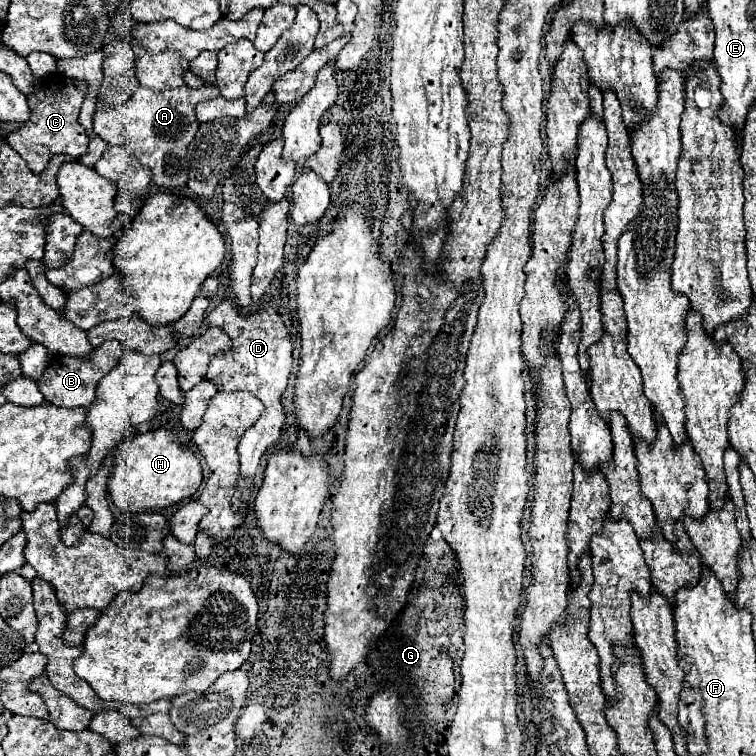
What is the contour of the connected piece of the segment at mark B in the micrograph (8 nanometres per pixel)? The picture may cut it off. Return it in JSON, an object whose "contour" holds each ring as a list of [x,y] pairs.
{"contour":[[[107,341],[101,347],[95,349],[95,353],[91,355],[91,361],[79,361],[77,357],[59,357],[55,355],[51,359],[51,365],[47,367],[47,371],[43,373],[43,377],[39,379],[39,389],[45,395],[45,399],[57,407],[91,407],[97,399],[97,383],[107,375],[107,371],[111,371],[119,359],[123,357],[125,349],[119,341]]]}

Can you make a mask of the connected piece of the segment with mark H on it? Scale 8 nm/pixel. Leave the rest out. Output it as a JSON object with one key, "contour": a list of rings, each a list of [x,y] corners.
{"contour":[[[163,427],[141,433],[119,445],[113,463],[107,487],[114,505],[123,512],[159,511],[175,505],[193,497],[203,481],[201,463],[193,449],[179,443],[177,437]]]}

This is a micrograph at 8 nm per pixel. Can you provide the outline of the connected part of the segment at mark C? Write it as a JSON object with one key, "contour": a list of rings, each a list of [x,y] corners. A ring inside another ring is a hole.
{"contour":[[[65,79],[59,85],[41,89],[41,91],[27,97],[31,117],[17,131],[7,135],[7,143],[25,159],[25,163],[29,165],[29,169],[33,173],[41,173],[47,167],[49,159],[57,153],[69,155],[73,159],[79,159],[81,155],[87,153],[89,139],[85,135],[85,129],[77,121],[85,91],[87,91],[85,83],[75,81],[75,79]]]}

